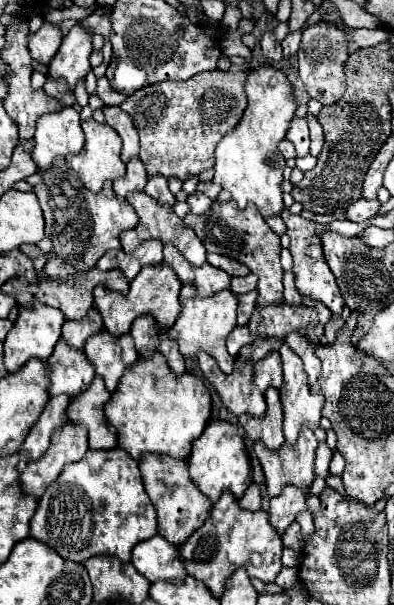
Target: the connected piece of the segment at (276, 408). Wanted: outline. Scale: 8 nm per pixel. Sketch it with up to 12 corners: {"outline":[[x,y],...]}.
{"outline":[[267,389],[267,415],[241,415],[239,423],[253,441],[277,451],[283,439],[279,391]]}

